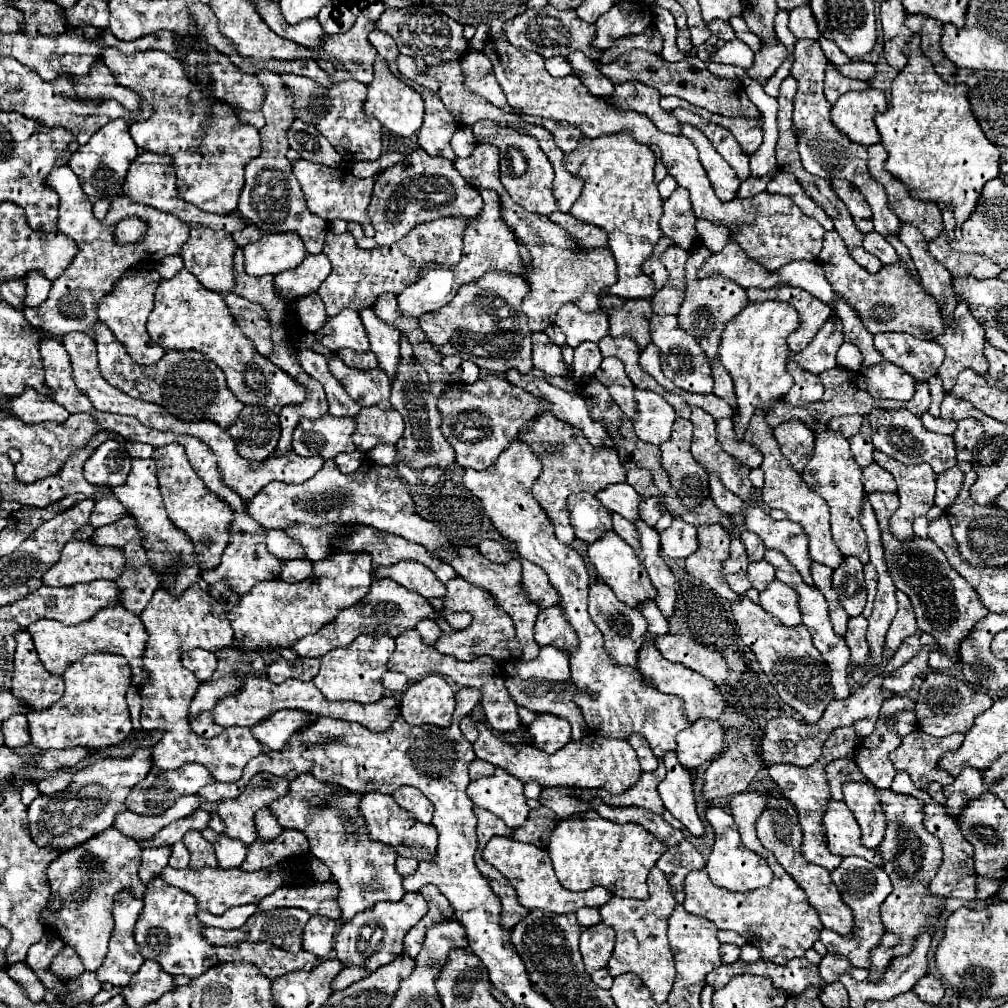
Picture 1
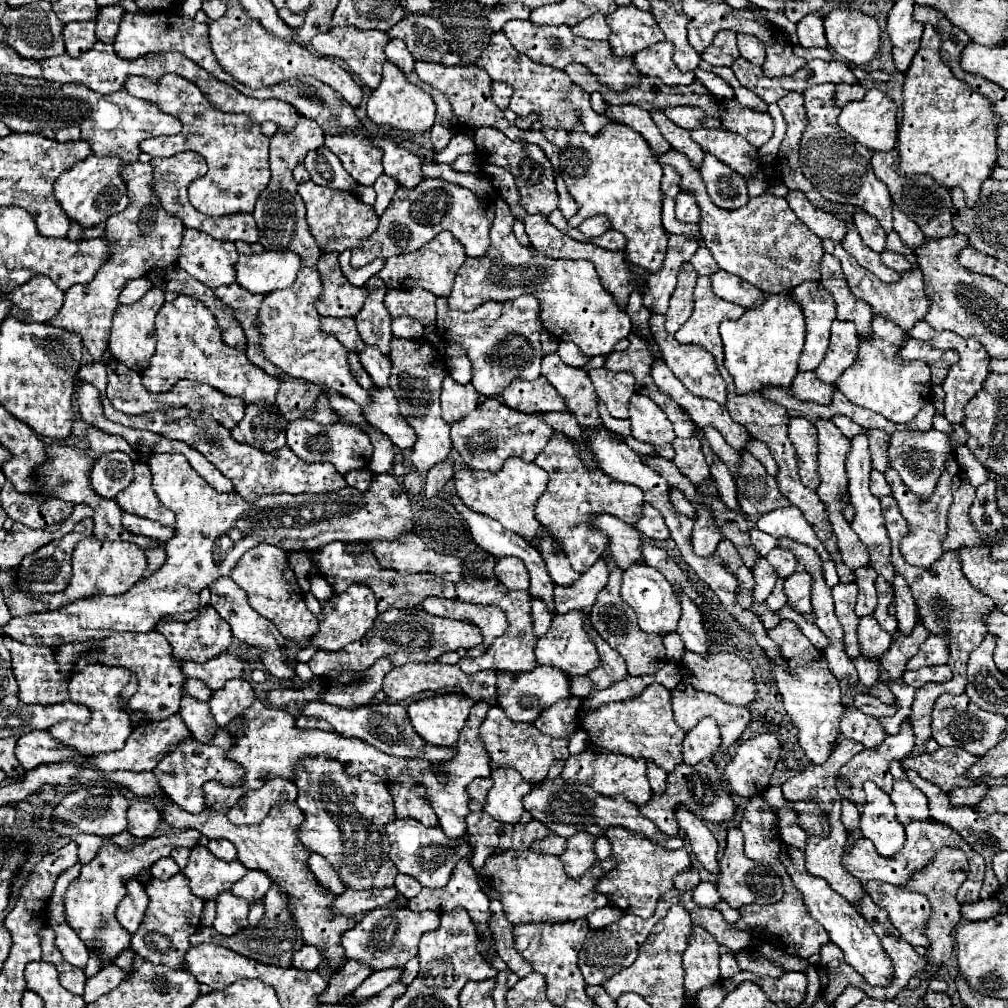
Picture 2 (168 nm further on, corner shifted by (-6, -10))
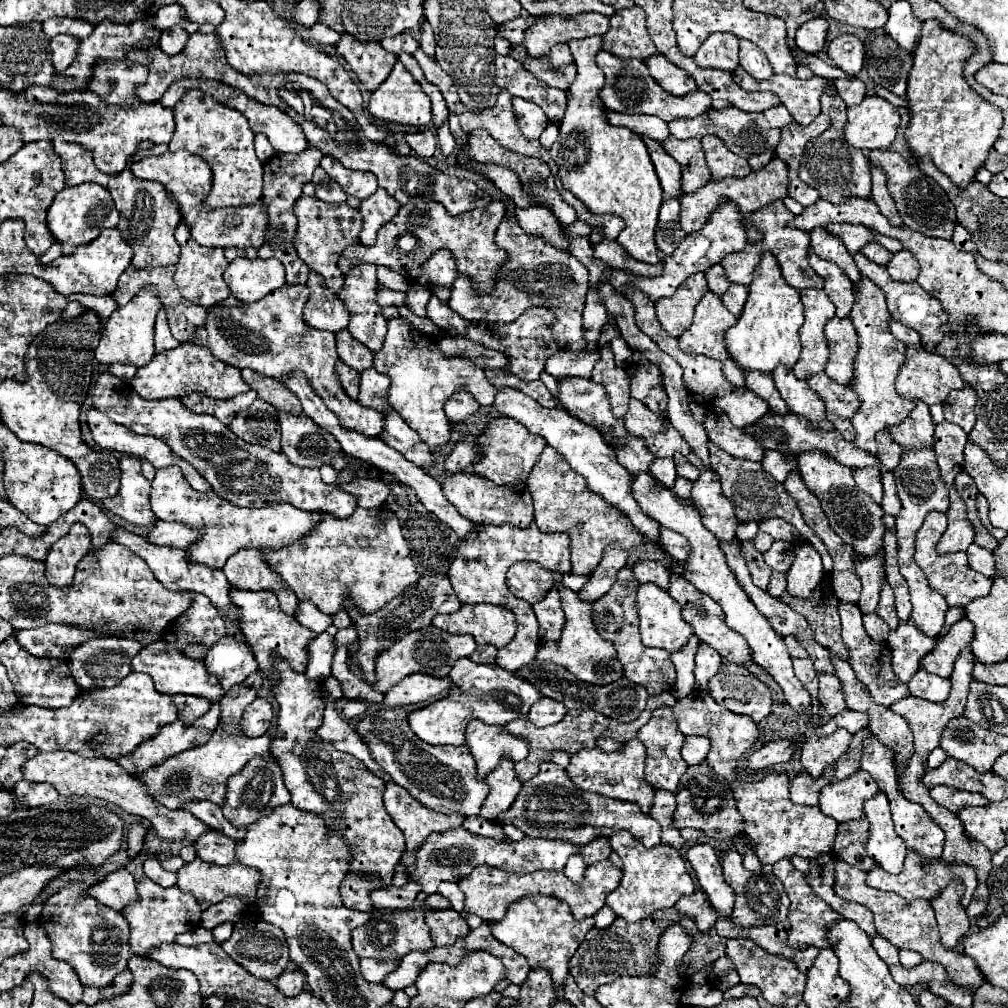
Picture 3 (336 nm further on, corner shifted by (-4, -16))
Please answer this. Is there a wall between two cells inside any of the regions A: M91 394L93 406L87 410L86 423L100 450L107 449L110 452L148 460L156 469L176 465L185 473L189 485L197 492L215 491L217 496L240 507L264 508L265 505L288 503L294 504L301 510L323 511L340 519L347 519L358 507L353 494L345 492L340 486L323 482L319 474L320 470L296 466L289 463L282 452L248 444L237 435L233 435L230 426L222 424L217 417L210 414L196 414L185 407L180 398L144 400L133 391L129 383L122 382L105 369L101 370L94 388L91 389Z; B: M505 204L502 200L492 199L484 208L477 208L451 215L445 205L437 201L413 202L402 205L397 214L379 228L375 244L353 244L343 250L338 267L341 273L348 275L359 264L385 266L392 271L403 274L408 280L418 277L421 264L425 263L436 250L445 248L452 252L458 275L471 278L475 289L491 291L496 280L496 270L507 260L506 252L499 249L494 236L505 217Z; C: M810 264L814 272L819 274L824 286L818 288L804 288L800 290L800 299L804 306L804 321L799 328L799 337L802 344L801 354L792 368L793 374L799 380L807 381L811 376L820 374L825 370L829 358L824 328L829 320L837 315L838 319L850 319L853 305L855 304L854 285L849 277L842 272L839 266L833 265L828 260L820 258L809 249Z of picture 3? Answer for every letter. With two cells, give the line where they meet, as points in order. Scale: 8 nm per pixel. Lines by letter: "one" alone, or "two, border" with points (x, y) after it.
A: two, border (93, 406), (129, 430), (162, 439), (192, 465), (212, 487), (213, 491)
B: one
C: two, border (822, 289), (833, 304), (836, 314)

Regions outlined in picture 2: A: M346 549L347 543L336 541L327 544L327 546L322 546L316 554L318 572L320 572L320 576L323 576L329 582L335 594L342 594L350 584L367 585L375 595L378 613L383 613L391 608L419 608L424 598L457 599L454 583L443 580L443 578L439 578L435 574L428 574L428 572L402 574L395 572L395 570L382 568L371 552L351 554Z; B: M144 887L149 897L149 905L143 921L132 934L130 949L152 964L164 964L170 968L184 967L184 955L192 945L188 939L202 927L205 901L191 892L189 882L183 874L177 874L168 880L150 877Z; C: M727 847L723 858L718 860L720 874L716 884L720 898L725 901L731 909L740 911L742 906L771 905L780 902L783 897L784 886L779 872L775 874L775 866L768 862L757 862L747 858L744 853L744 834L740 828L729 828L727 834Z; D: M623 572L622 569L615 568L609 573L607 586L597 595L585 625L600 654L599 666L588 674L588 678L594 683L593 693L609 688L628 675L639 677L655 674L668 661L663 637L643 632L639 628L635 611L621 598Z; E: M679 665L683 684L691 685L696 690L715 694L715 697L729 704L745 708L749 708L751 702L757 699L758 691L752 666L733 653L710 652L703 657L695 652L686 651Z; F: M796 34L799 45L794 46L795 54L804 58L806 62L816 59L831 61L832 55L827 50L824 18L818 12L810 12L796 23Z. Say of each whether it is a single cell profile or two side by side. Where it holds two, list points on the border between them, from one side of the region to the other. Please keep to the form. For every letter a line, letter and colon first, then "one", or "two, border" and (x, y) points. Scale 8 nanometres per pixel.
A: one
B: one
C: one
D: two, border (589, 620), (592, 628), (623, 659), (628, 674)
E: one
F: two, border (799, 45), (813, 47), (826, 48)

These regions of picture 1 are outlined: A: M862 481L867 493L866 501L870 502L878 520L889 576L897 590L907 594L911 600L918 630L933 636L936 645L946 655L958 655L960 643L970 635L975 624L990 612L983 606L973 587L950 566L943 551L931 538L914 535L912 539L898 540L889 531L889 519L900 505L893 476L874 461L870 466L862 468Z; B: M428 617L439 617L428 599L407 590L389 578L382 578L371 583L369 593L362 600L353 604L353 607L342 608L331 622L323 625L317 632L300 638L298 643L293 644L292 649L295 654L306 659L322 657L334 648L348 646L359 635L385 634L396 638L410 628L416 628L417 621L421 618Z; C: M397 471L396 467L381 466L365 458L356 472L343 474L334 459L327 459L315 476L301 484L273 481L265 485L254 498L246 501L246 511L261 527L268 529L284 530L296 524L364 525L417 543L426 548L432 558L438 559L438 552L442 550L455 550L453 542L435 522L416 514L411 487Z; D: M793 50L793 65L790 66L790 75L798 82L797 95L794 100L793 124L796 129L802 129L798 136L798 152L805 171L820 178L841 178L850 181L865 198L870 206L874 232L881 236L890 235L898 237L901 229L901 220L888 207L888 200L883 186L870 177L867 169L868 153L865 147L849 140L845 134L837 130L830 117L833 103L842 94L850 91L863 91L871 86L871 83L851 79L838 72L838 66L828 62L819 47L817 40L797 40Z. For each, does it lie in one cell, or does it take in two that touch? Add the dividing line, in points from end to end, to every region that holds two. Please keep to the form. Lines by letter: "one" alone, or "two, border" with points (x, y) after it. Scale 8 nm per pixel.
A: two, border (867, 493), (874, 491), (896, 493)
B: one
C: one
D: two, border (828, 62), (823, 72), (823, 92), (824, 97), (831, 104)

